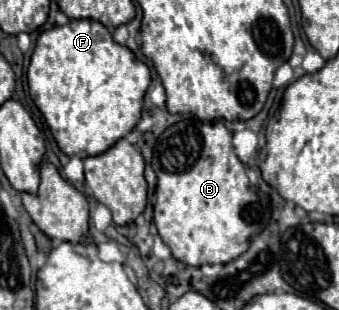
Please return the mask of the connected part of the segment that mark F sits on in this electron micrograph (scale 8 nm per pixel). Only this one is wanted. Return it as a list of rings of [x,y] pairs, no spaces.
[[[73,19],[63,27],[53,27],[39,35],[31,55],[27,79],[31,99],[43,113],[59,149],[69,157],[81,155],[83,159],[89,155],[101,155],[139,123],[143,95],[151,83],[151,71],[135,57],[133,51],[119,45],[99,21]]]

